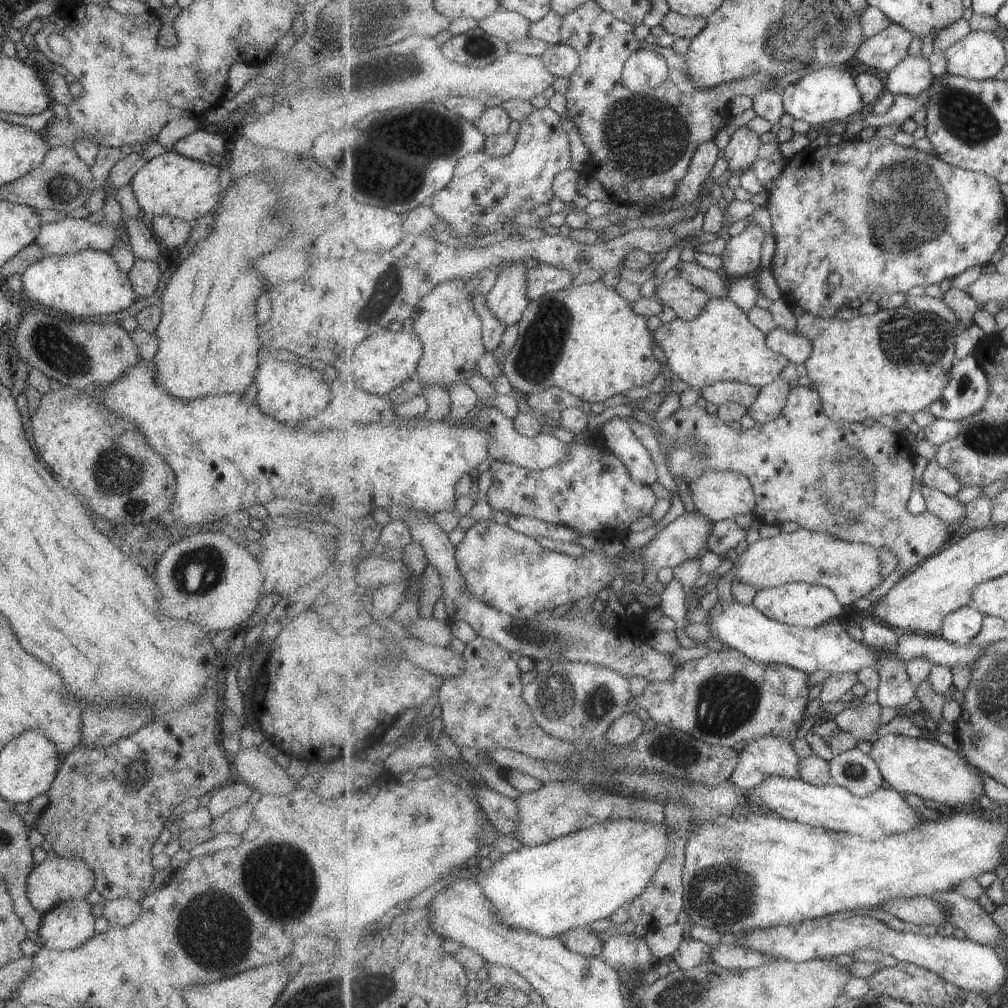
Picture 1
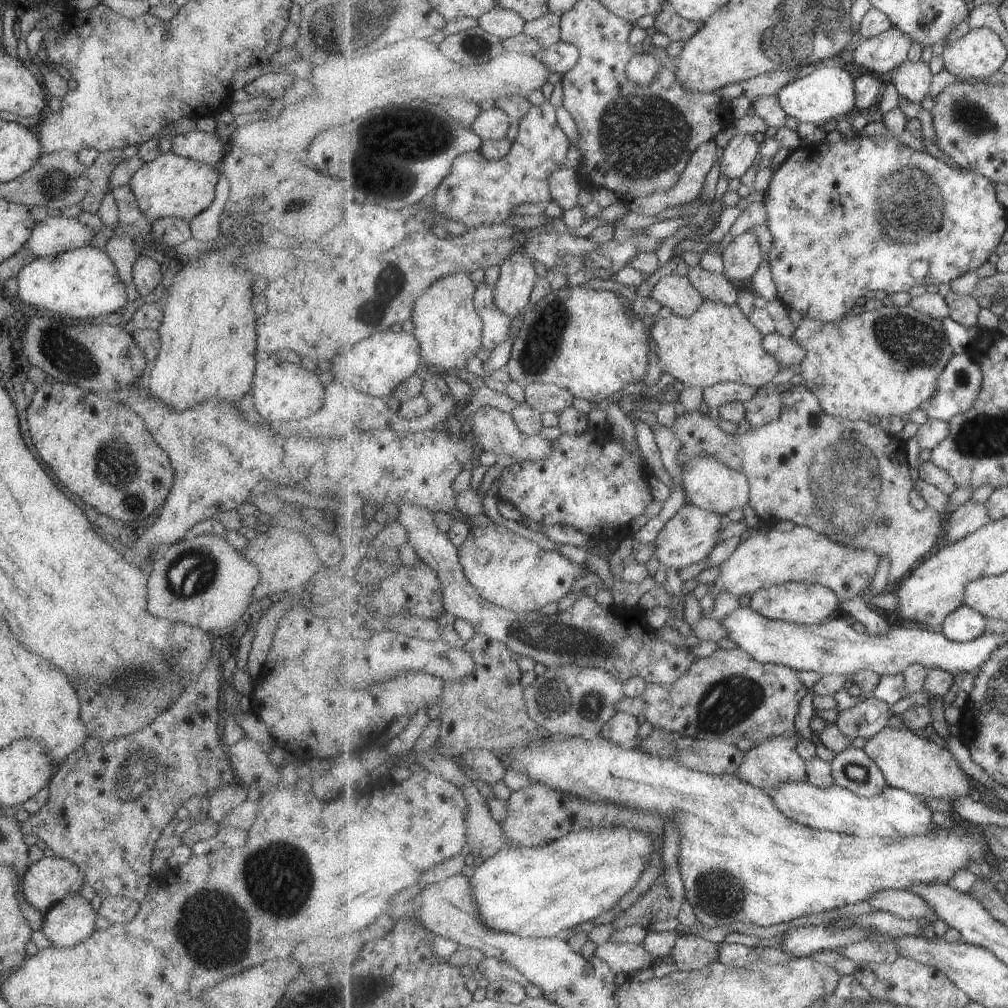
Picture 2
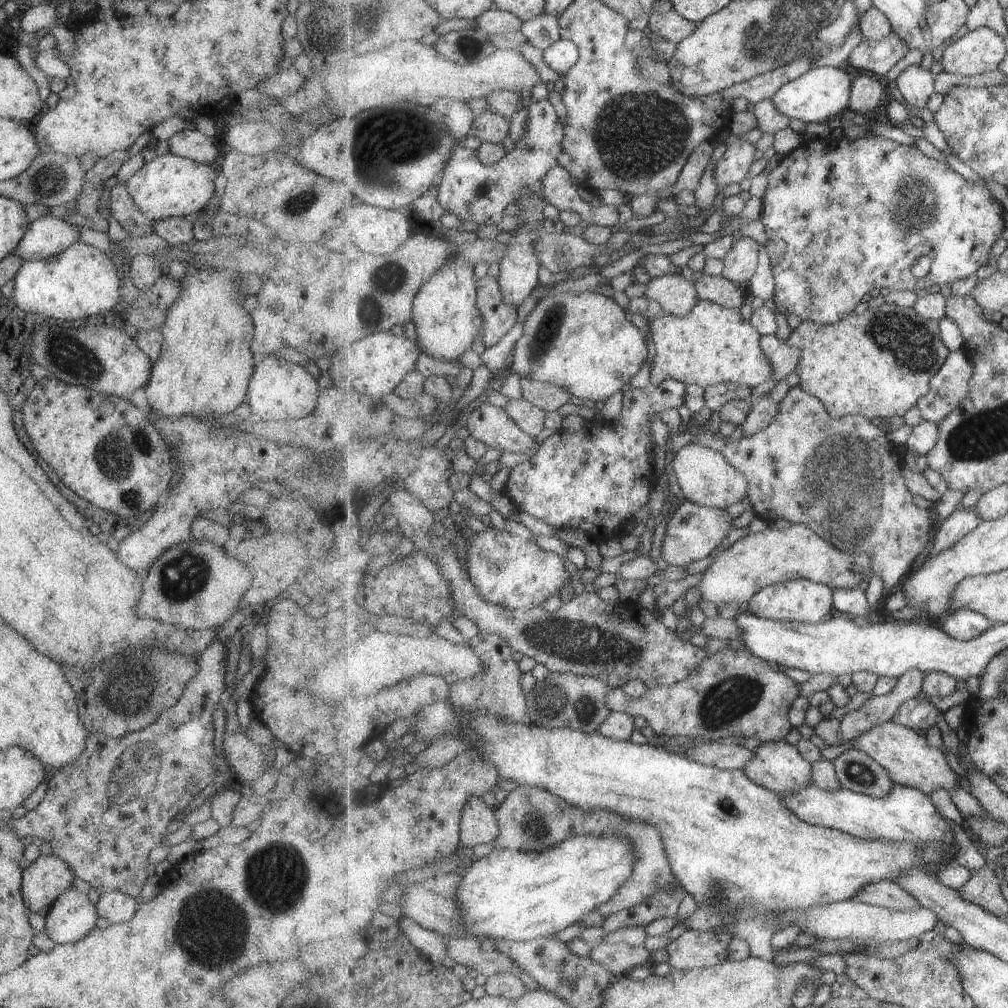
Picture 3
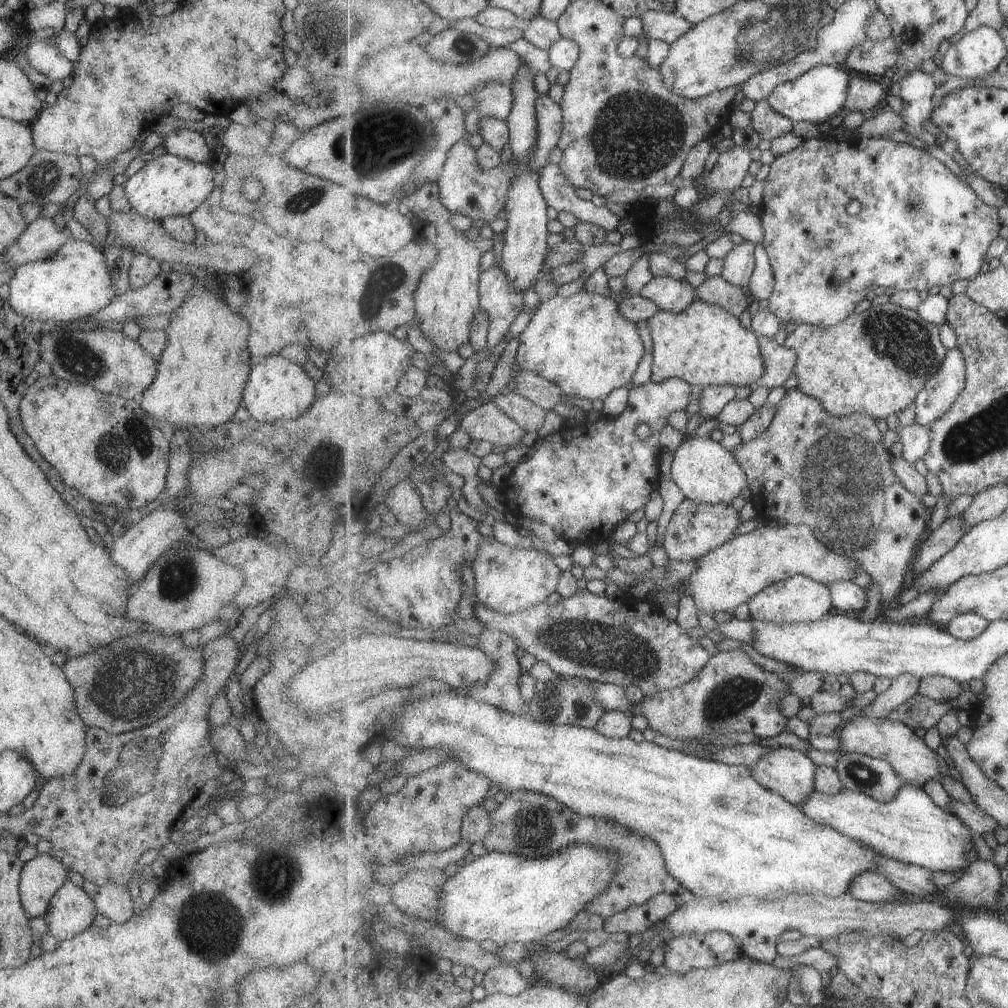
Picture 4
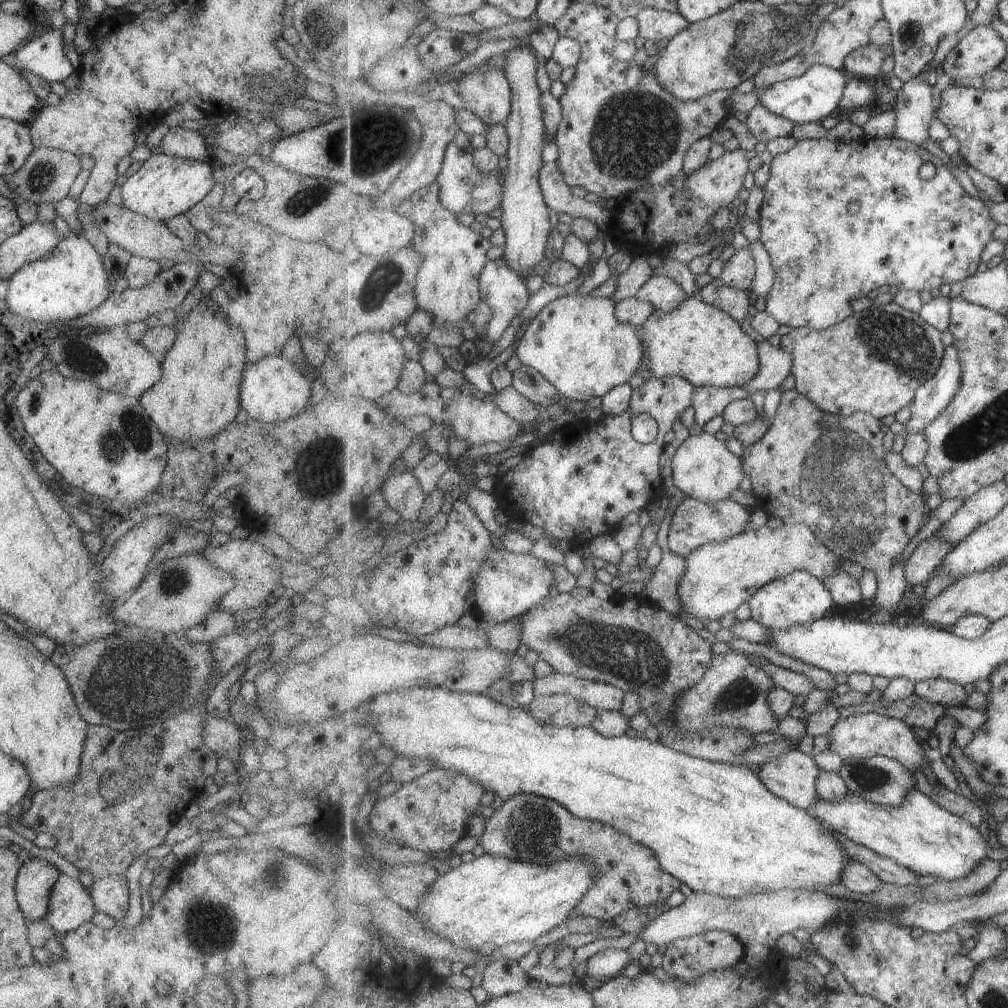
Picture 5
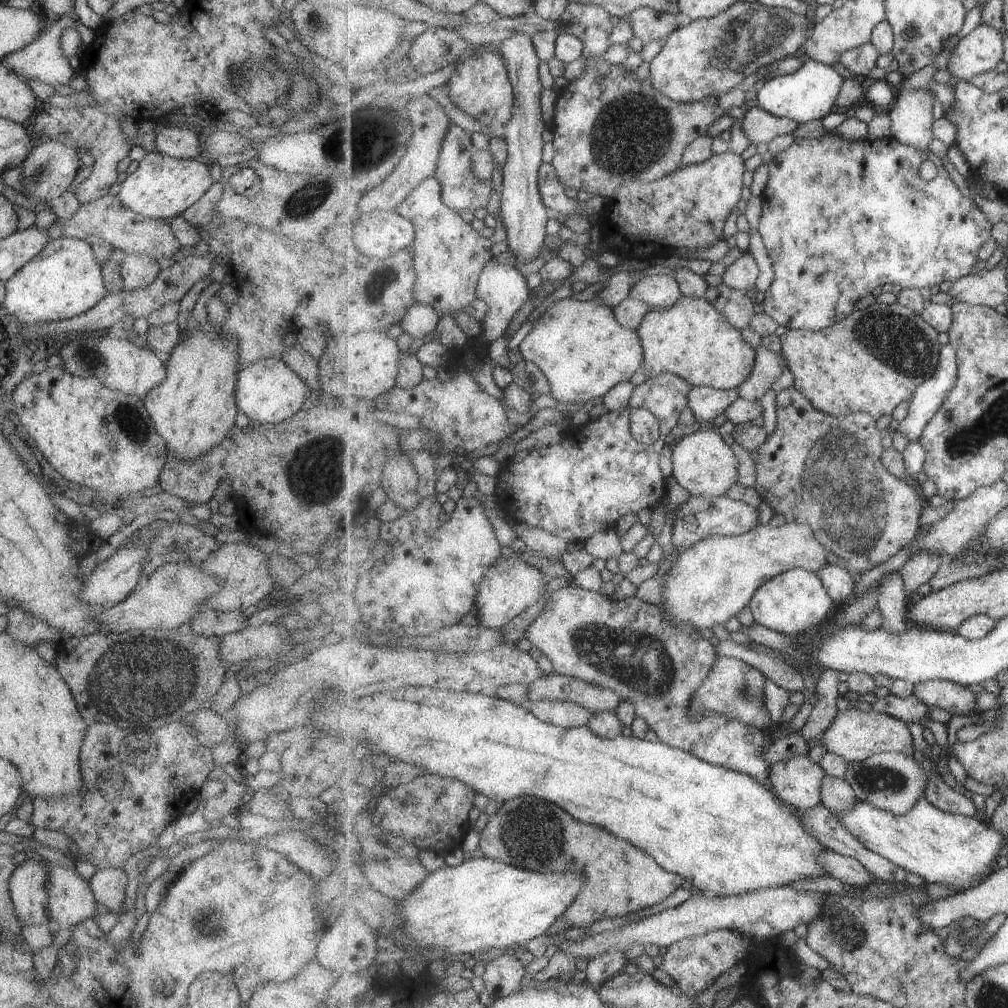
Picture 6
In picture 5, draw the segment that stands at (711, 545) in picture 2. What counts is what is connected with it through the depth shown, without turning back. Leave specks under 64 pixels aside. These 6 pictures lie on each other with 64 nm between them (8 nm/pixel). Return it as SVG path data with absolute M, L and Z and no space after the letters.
M693 497L685 499L676 507L668 533L669 548L679 556L687 558L694 550L710 542L723 542L746 530L751 513L746 506L733 499L717 502L701 502Z

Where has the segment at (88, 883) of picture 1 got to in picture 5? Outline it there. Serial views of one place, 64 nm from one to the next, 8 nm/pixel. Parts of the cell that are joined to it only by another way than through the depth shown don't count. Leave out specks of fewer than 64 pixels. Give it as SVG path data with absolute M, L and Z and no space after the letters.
M33 856L19 867L14 889L19 910L27 923L43 918L58 872L55 865Z

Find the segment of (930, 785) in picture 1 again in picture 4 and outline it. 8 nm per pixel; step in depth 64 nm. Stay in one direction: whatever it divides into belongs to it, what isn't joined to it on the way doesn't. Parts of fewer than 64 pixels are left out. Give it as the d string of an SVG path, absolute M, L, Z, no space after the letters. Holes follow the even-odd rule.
M853 718L843 729L839 728L841 753L856 752L869 755L876 759L890 762L905 783L914 783L920 787L931 780L941 780L949 777L949 764L935 750L931 750L920 734L899 721L884 719ZM841 731L841 732L840 732ZM842 734L842 735L841 735Z

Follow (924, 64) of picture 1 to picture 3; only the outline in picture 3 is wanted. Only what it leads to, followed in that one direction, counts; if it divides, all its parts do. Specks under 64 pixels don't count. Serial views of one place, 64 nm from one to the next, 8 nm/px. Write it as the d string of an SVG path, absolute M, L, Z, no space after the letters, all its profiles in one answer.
M911 65L899 74L895 79L897 87L909 106L924 112L929 98L935 94L935 75L920 65Z

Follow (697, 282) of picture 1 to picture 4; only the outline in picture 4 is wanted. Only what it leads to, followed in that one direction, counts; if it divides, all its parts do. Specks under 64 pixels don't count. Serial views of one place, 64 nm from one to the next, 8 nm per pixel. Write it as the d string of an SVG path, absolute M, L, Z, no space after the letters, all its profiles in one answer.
M722 275L707 277L704 283L696 288L696 294L702 301L722 306L737 316L741 316L750 305L749 296L741 287L731 284Z

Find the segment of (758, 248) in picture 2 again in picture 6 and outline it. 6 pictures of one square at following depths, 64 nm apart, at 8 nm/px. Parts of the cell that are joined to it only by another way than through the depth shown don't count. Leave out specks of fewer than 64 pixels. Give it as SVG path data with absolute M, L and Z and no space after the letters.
M749 250L727 267L722 278L723 283L731 288L747 292L755 288L759 278L759 263Z

